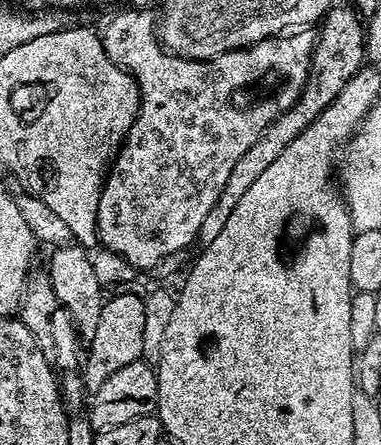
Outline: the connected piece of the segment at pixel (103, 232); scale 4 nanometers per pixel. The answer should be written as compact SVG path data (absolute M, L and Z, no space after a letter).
M298 28L281 36L260 40L244 50L224 52L207 62L197 62L191 58L177 58L169 50L162 49L155 29L151 34L136 34L136 50L106 53L112 64L126 70L136 80L140 108L102 183L96 212L99 243L113 254L119 254L135 271L161 267L165 258L181 255L185 246L195 245L200 224L204 224L204 216L212 212L224 184L228 184L228 176L232 176L236 160L252 148L262 131L284 109L280 99L270 98L267 102L258 102L247 110L241 110L234 106L234 93L245 86L256 85L269 74L279 74L286 81L290 96L301 94L310 68L315 37L313 29Z

